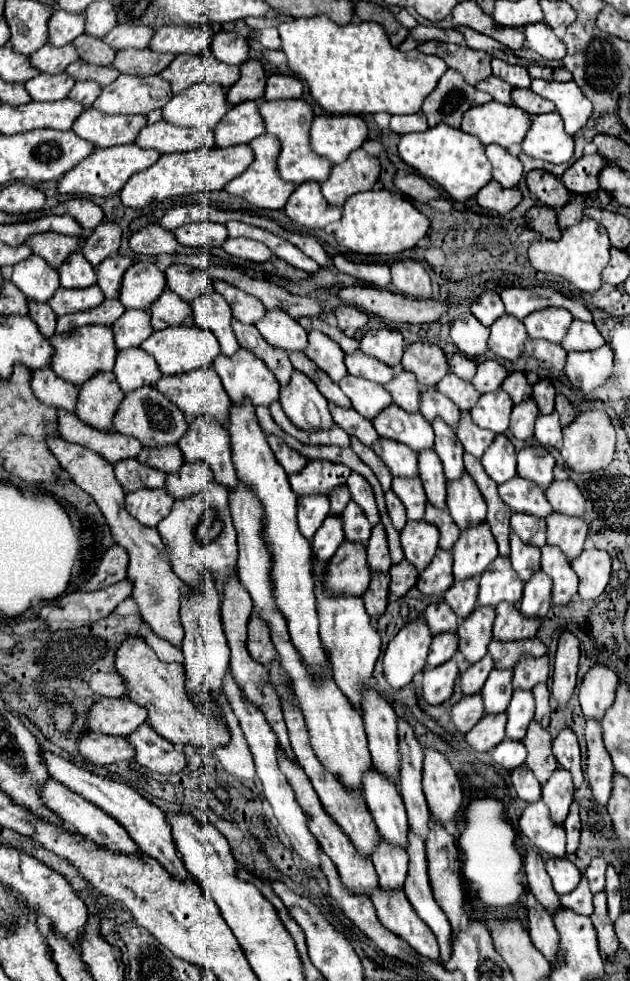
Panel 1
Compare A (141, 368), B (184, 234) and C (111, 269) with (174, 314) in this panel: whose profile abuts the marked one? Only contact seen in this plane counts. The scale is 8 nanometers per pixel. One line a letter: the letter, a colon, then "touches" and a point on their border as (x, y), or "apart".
A: apart
B: apart
C: apart

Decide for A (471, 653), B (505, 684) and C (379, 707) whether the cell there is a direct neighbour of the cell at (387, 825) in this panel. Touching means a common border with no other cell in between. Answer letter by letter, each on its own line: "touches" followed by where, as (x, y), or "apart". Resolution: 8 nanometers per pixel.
A: apart
B: apart
C: touches (384, 777)

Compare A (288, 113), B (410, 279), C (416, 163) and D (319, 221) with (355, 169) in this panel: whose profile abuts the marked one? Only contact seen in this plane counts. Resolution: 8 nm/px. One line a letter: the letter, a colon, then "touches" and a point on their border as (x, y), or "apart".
A: touches (328, 174)
B: apart
C: apart
D: touches (327, 200)

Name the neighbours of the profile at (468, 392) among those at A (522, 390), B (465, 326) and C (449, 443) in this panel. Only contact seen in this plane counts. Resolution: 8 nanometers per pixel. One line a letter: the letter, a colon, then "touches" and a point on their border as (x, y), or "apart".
A: apart
B: apart
C: apart

